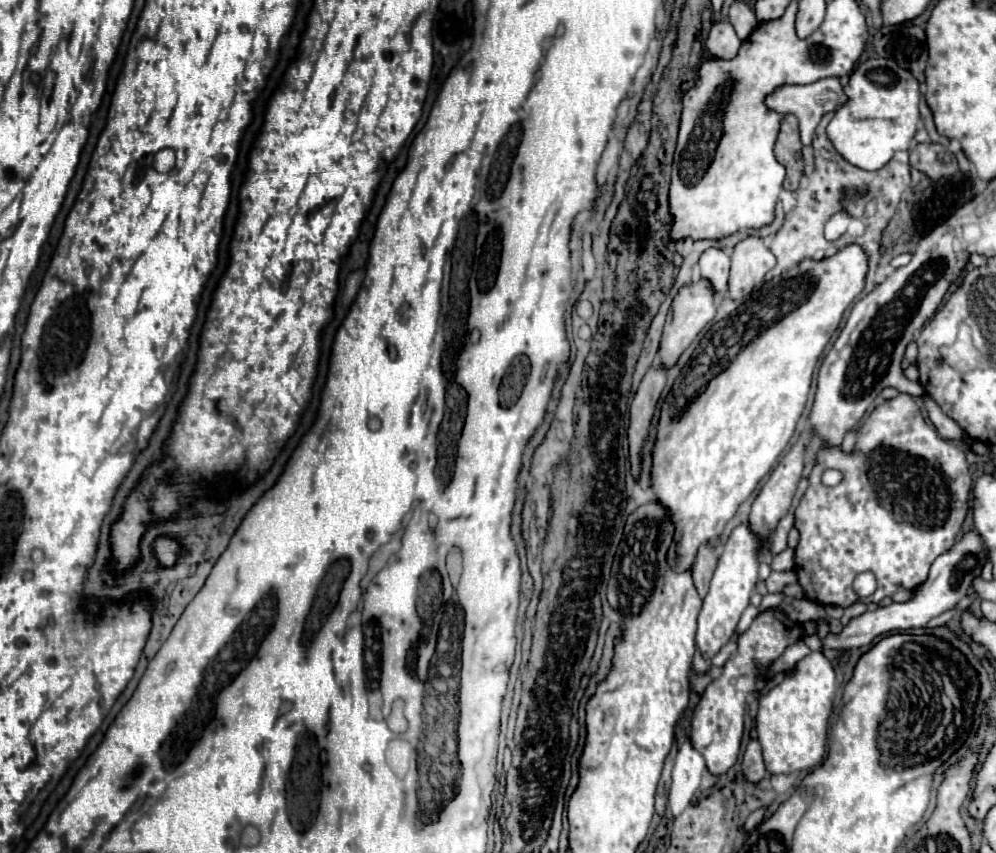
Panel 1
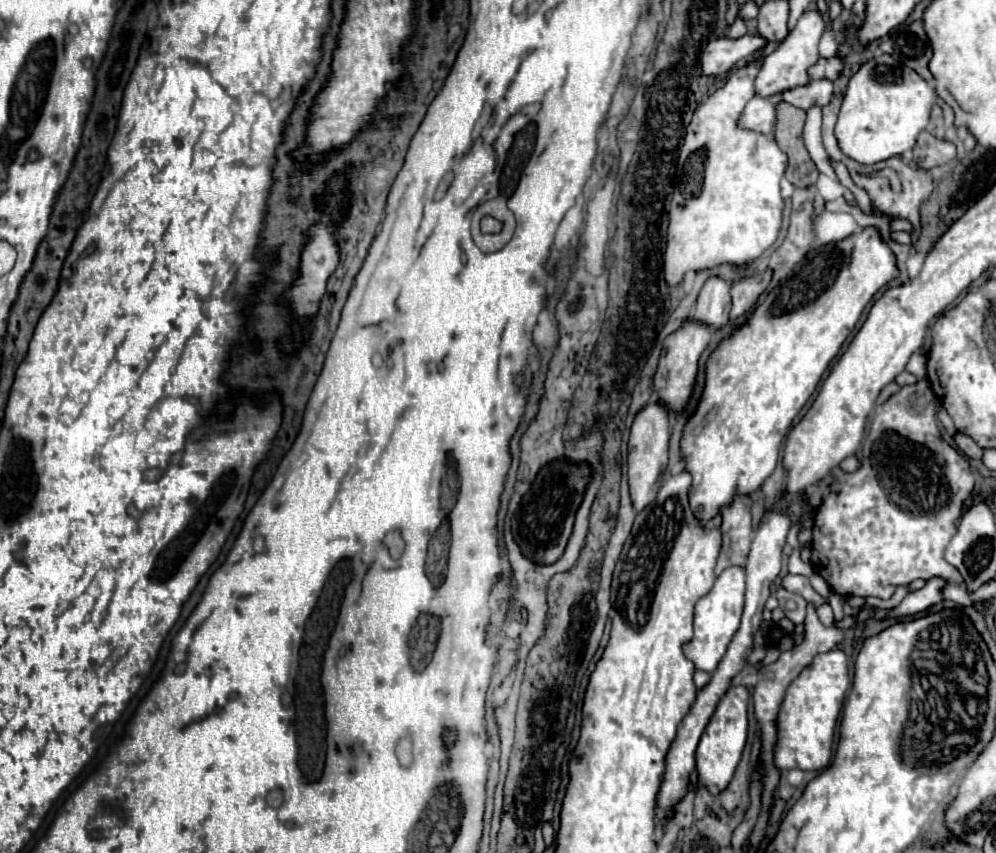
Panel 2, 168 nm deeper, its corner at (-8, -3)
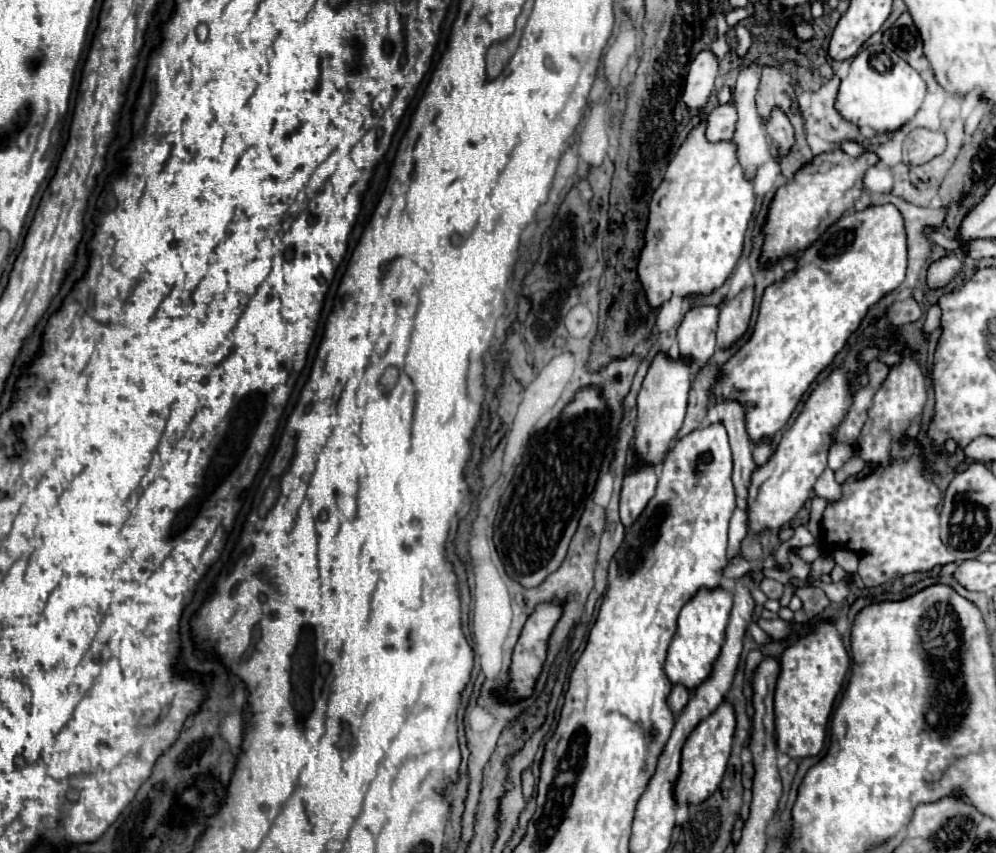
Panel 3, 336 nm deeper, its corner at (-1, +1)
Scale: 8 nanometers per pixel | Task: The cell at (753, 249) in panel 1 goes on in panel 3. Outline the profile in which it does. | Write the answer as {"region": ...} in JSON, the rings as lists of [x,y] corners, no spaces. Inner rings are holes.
{"region":[[[744,289],[736,297],[726,299],[718,321],[718,347],[730,347],[748,329],[754,305],[754,289]]]}

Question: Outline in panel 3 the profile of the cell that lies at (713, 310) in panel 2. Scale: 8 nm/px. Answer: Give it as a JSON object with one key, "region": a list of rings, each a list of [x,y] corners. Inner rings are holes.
{"region":[[[692,307],[678,327],[680,355],[692,357],[694,365],[704,365],[716,351],[716,323],[718,307]]]}

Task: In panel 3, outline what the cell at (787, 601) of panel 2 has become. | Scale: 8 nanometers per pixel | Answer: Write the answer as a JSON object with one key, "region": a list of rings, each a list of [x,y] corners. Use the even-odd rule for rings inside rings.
{"region":[[[762,579],[760,581],[760,589],[766,593],[768,599],[776,599],[780,601],[782,599],[782,591],[784,591],[784,585],[774,581],[774,579]]]}

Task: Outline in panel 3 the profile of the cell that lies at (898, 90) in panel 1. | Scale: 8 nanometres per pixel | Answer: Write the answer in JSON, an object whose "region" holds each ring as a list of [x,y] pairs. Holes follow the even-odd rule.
{"region":[[[870,45],[862,49],[850,63],[848,77],[840,83],[836,97],[836,111],[842,119],[856,127],[870,127],[876,135],[892,135],[904,129],[918,113],[924,101],[924,81],[904,59],[900,59],[886,45]]]}

